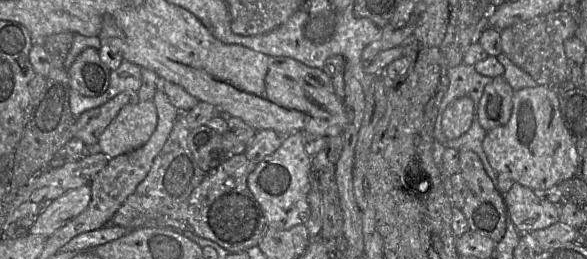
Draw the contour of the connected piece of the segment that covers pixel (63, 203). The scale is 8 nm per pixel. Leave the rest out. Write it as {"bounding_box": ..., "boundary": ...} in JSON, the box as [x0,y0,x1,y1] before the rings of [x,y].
{"bounding_box":[29,184,90,237],"boundary":[[[90,184],[67,191],[46,204],[44,210],[36,217],[29,233],[50,237],[55,231],[82,213],[90,201]]]}

